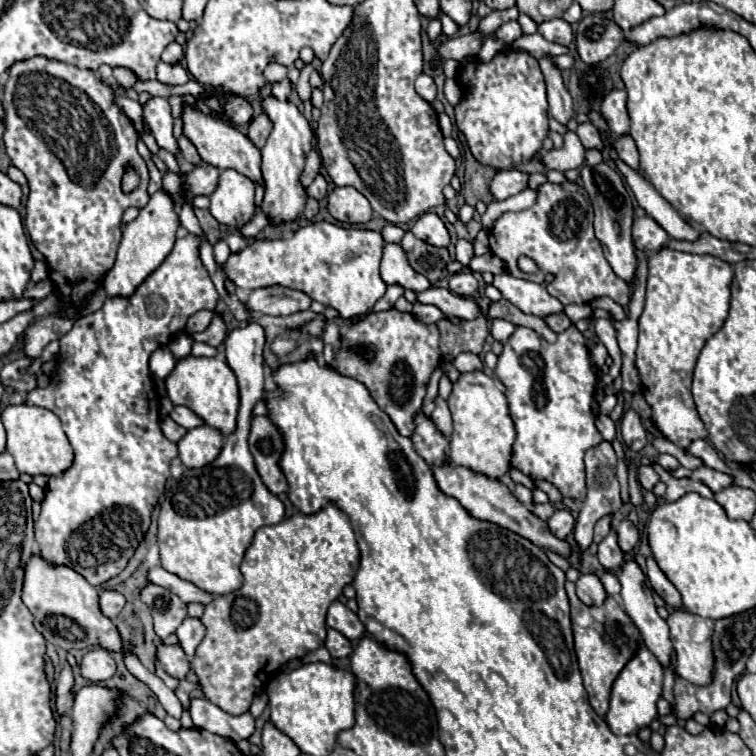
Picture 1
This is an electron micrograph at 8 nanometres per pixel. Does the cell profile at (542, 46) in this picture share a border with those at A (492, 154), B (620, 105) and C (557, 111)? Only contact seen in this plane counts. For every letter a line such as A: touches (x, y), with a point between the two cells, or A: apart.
A: touches (525, 52)
B: apart
C: touches (544, 56)

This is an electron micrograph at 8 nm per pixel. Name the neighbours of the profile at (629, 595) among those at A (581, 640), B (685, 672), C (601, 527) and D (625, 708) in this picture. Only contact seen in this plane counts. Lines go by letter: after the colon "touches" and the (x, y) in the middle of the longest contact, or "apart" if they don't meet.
A: touches (631, 619)
B: touches (669, 636)
C: apart
D: touches (653, 654)

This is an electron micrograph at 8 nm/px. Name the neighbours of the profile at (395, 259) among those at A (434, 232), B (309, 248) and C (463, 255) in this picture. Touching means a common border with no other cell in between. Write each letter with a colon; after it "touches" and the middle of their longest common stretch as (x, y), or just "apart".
A: apart
B: touches (379, 267)
C: apart

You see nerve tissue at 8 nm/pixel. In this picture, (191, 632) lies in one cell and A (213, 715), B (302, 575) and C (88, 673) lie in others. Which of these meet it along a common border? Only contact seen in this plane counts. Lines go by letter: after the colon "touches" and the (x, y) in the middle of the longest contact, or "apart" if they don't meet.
A: apart
B: touches (202, 638)
C: apart

